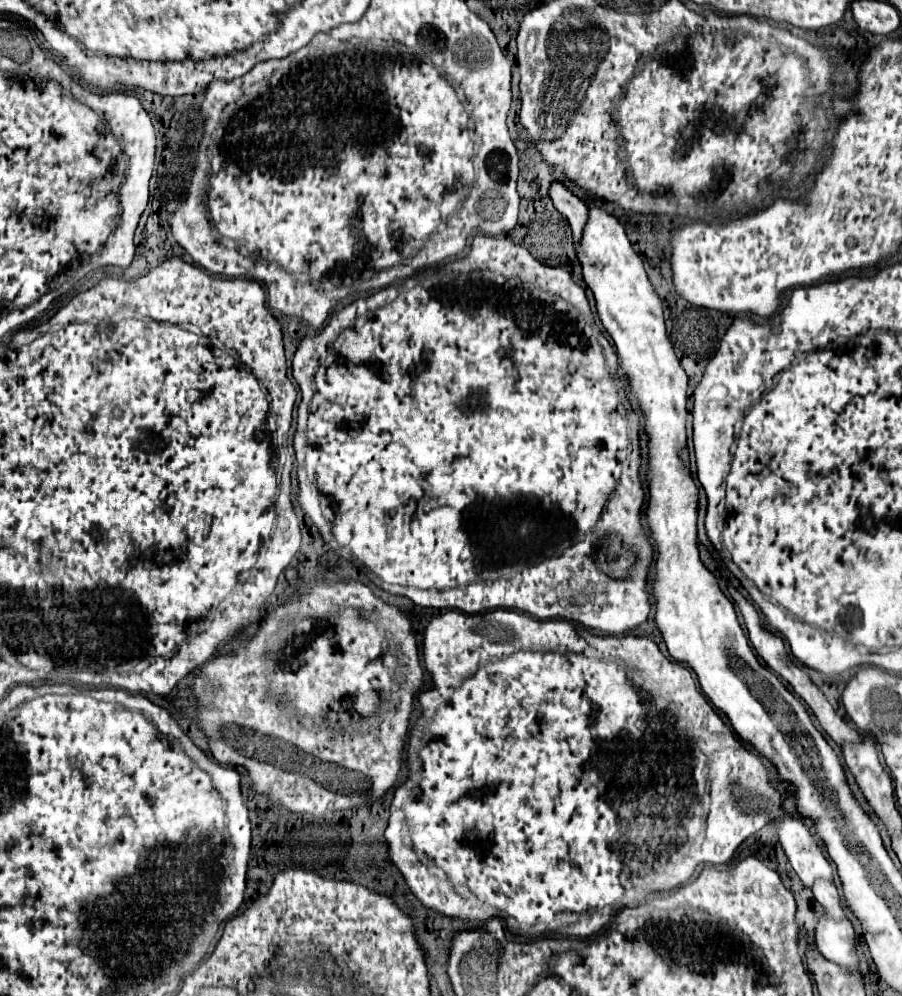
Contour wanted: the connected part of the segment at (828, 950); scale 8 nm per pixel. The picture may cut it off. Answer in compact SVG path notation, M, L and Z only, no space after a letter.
M829 914L819 916L817 926L815 926L815 946L819 948L819 952L843 966L849 966L853 974L861 976L857 970L857 940L855 940L855 932L849 920L833 920Z

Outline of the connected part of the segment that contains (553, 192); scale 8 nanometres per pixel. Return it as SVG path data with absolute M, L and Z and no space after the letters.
M553 180L551 186L549 186L549 198L553 202L553 206L565 214L565 218L569 220L571 228L573 228L573 240L575 240L575 246L579 244L581 240L581 232L583 232L583 226L587 222L587 204L577 198L563 182L559 180Z

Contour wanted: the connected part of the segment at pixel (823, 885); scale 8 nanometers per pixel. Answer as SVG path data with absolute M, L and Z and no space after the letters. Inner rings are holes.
M817 878L811 890L813 890L815 898L819 900L819 904L821 904L831 916L835 916L835 918L845 918L845 910L843 910L843 906L841 906L839 892L837 892L837 886L833 884L833 880Z

